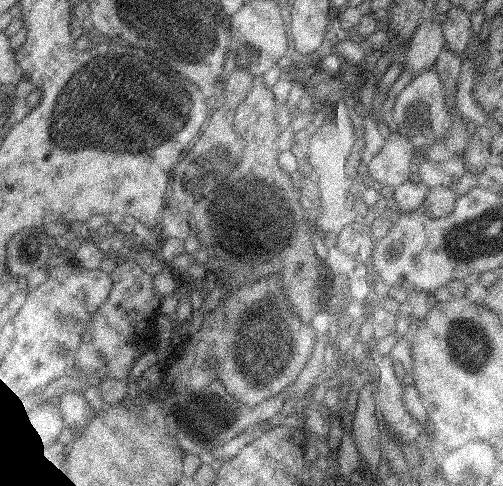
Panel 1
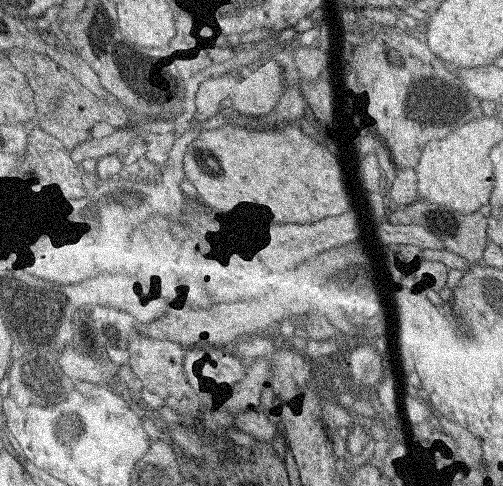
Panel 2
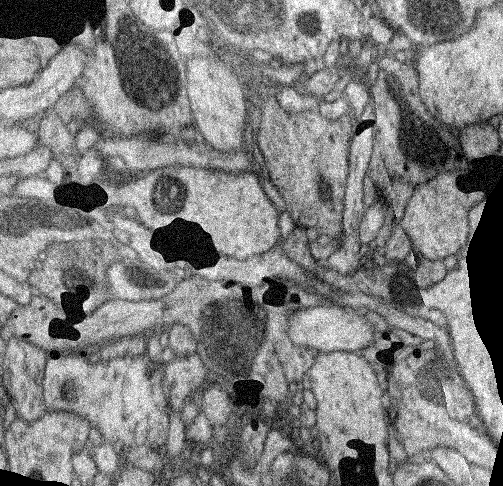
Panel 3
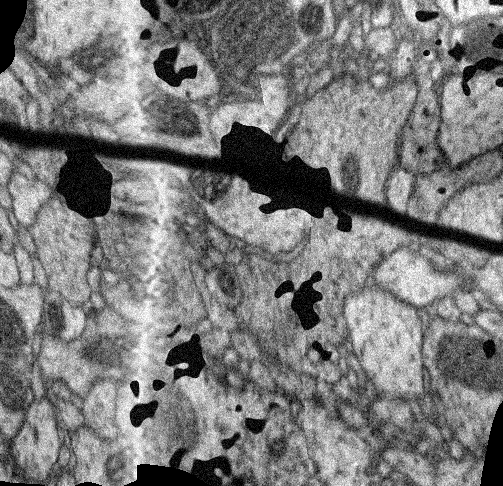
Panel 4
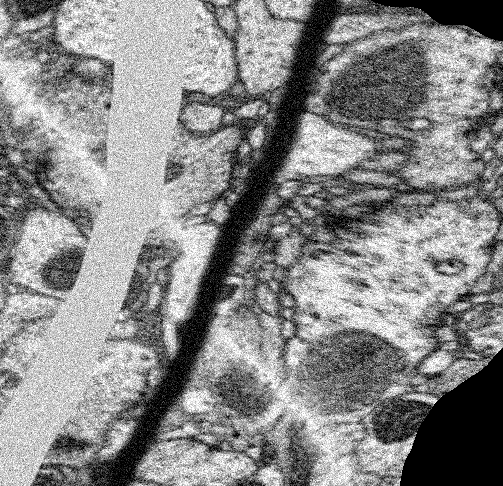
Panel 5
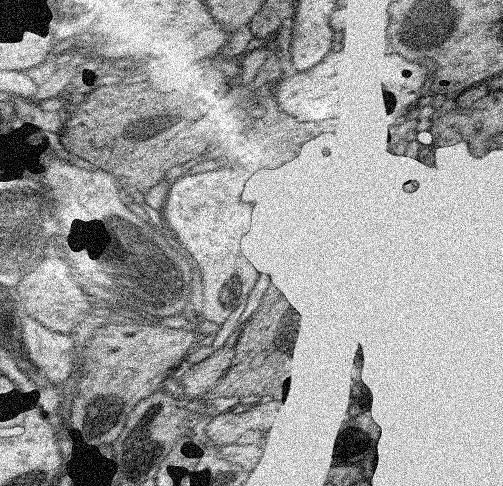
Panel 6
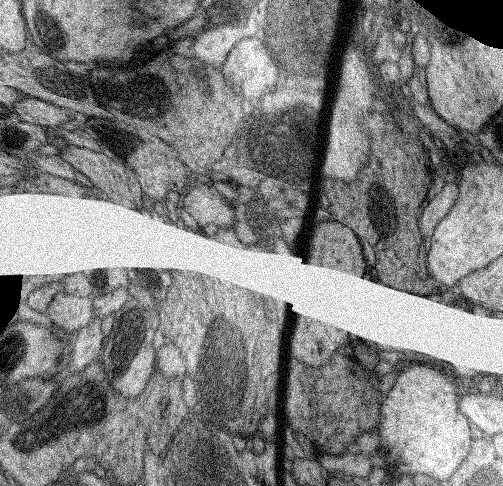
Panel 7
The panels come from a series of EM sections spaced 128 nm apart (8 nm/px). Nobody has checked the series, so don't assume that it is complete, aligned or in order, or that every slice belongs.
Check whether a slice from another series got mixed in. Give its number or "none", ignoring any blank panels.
1

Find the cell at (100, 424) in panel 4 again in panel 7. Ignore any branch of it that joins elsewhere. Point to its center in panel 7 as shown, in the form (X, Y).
(154, 475)

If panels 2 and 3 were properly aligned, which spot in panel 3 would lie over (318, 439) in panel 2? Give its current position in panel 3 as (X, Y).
(138, 463)

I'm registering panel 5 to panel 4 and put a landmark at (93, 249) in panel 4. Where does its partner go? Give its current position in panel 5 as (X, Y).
(196, 441)

